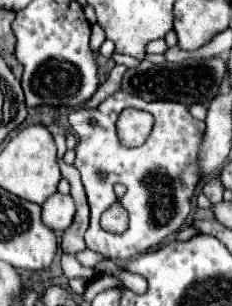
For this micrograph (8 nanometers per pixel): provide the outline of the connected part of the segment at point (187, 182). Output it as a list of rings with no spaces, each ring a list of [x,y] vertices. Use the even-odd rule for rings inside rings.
[[[117,91],[109,95],[95,109],[75,109],[69,113],[69,125],[79,137],[75,167],[81,173],[83,187],[87,193],[91,209],[91,225],[85,233],[85,243],[89,249],[103,253],[107,259],[131,259],[137,253],[161,243],[167,235],[179,231],[185,217],[191,211],[191,199],[201,183],[201,173],[197,169],[199,145],[205,133],[205,123],[191,117],[185,105],[173,101],[141,101],[137,95]],[[125,107],[135,107],[147,111],[155,117],[155,127],[149,139],[135,149],[123,147],[117,137],[117,117]],[[89,119],[97,119],[97,125],[89,125]],[[101,173],[107,177],[101,179]],[[123,183],[127,187],[121,199],[115,197],[113,185]],[[119,201],[129,213],[129,227],[123,233],[109,233],[101,229],[101,213]]]

